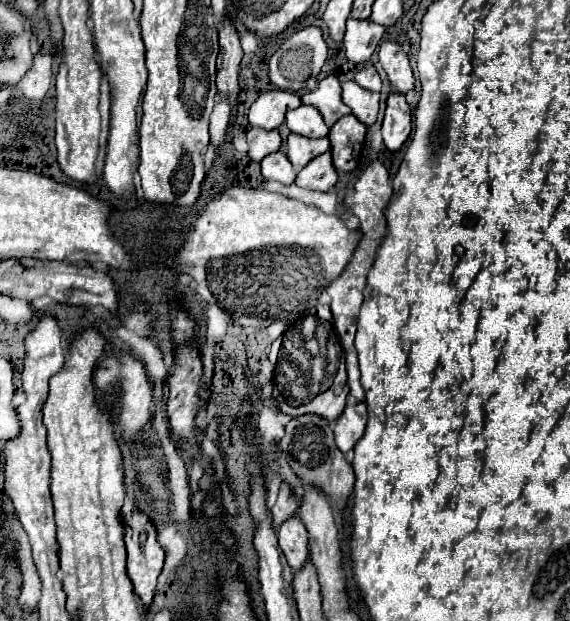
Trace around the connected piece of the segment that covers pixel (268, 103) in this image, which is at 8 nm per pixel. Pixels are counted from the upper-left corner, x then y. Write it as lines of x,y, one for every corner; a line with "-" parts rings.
271,90
263,92
249,108
249,124
253,128
277,130
285,122
285,114
301,106
301,100
293,92

